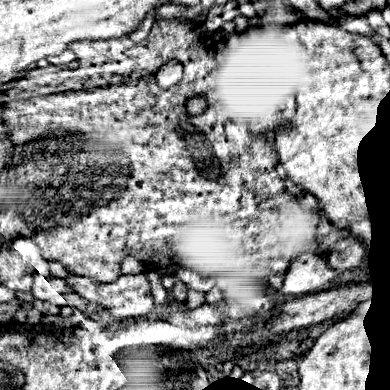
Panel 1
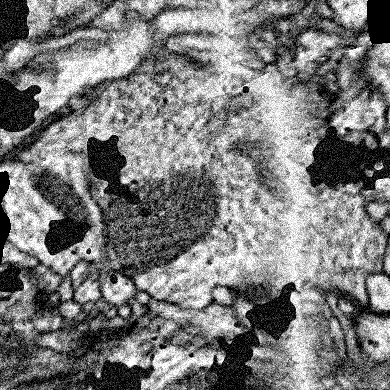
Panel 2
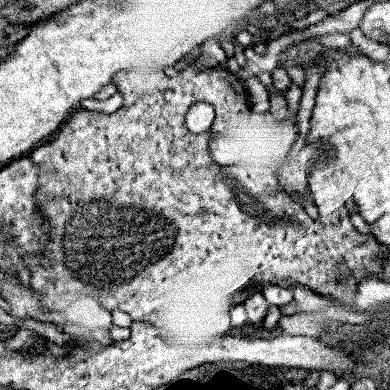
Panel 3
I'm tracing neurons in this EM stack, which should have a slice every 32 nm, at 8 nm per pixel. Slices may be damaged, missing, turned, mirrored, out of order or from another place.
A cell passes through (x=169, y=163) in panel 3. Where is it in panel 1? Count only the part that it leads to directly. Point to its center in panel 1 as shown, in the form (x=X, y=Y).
(x=108, y=160)

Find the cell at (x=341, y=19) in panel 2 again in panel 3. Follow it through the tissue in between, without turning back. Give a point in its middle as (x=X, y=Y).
(x=383, y=18)

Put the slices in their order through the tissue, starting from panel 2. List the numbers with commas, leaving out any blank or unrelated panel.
2, 1, 3

